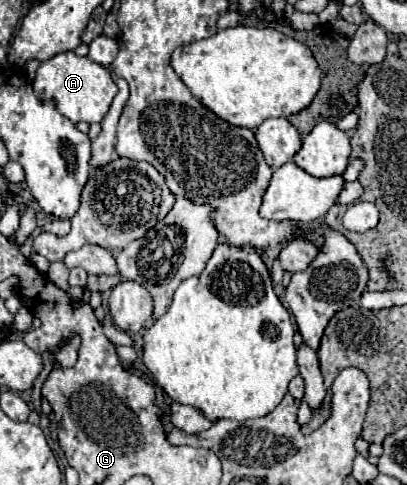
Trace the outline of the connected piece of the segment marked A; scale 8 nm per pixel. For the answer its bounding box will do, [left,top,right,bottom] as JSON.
[33,52,117,124]

